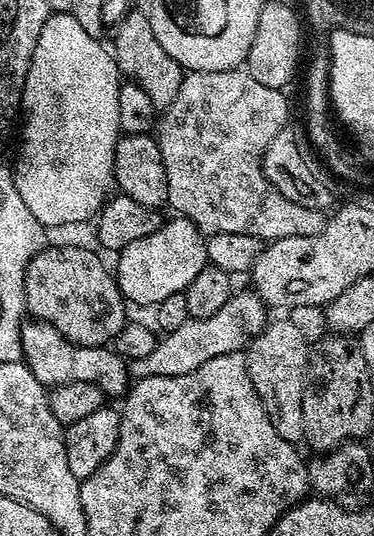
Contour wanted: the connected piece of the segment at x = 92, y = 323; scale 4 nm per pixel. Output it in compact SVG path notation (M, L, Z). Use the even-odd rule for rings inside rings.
M47 245L32 257L24 277L27 312L37 322L51 323L68 341L85 347L109 344L128 322L128 304L122 298L115 272L111 268L109 271L97 255L99 252L94 251Z

